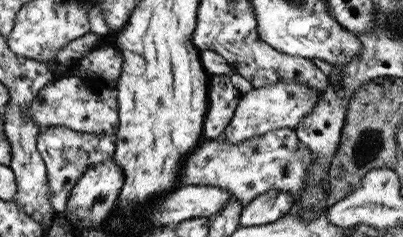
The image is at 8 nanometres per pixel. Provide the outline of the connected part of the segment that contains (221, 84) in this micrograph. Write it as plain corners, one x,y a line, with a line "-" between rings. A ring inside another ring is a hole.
225,75
210,77
208,108
203,124
203,139
218,139
234,116
234,111
243,94
232,85

